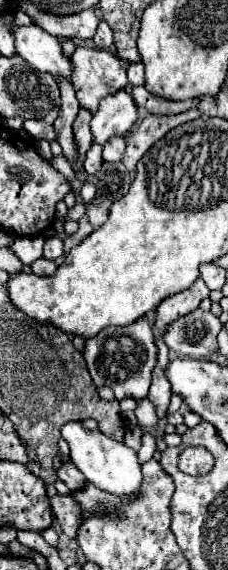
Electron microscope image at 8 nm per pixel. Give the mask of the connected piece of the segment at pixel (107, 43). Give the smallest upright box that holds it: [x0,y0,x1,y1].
[93,20,113,50]

